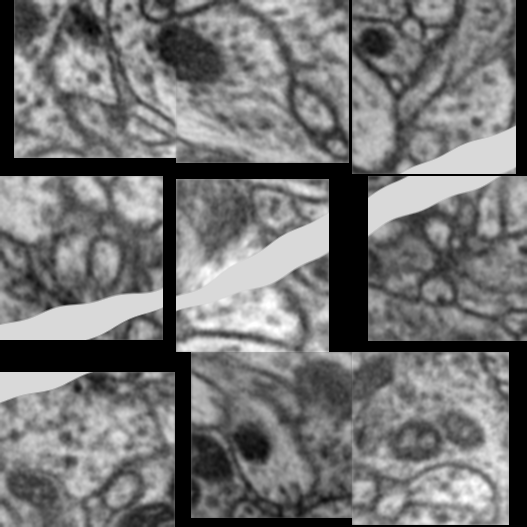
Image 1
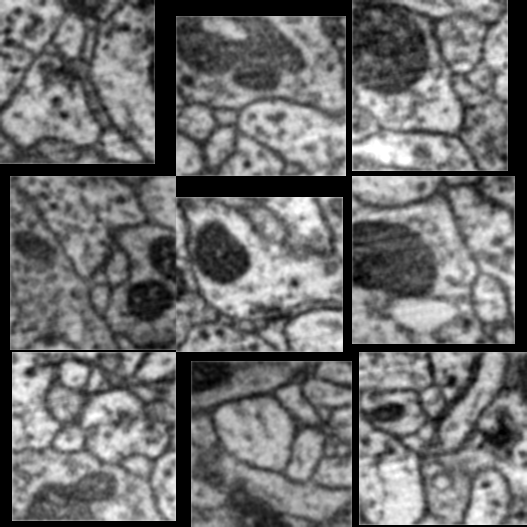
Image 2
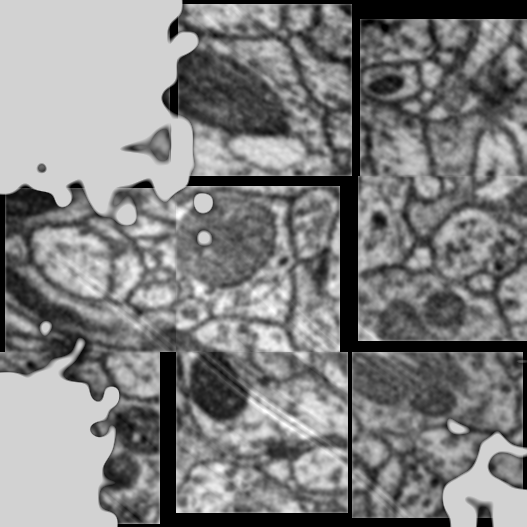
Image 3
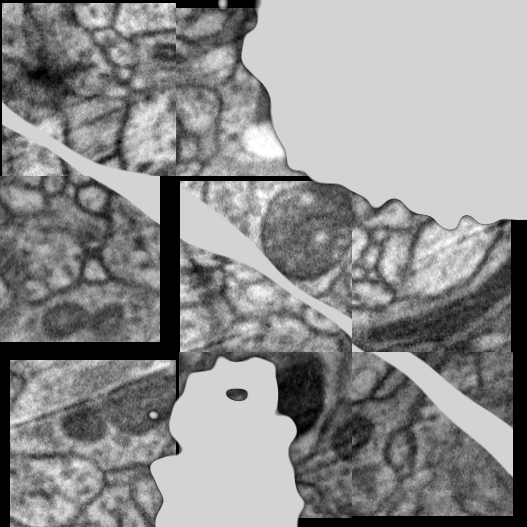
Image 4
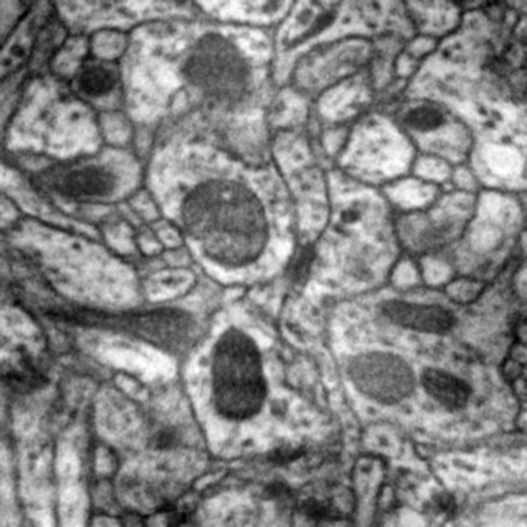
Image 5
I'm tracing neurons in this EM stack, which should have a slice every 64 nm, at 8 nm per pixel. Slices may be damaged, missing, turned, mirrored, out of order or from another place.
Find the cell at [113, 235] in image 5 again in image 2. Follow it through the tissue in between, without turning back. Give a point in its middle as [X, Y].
[309, 452]

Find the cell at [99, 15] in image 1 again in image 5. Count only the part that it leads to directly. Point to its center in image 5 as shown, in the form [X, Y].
[67, 62]

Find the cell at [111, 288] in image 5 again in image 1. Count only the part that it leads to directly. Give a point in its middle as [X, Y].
[23, 196]

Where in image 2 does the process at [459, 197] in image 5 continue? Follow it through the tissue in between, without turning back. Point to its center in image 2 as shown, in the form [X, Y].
[66, 404]

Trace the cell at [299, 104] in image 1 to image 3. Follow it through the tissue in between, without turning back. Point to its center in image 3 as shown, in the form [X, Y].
[343, 126]

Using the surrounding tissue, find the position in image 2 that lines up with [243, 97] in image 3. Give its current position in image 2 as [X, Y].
[404, 259]

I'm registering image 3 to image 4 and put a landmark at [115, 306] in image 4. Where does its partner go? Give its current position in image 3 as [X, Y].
[395, 297]

